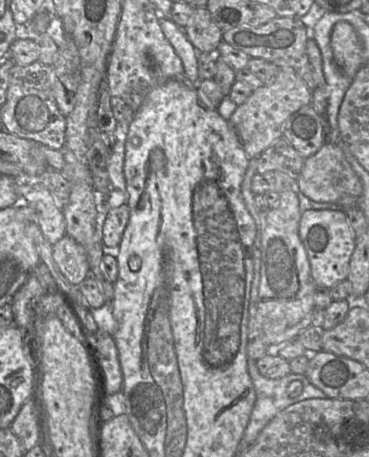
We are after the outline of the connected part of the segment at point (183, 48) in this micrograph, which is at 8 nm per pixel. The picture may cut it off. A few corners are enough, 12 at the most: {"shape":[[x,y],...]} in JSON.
{"shape":[[160,16],[161,29],[182,61],[198,83],[198,54],[183,28]]}

